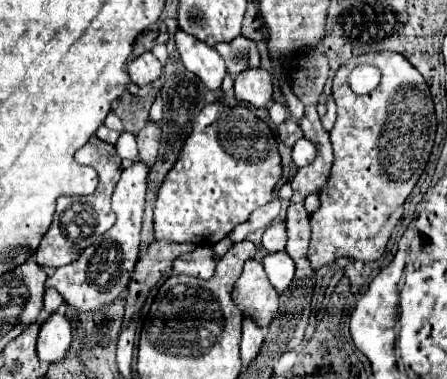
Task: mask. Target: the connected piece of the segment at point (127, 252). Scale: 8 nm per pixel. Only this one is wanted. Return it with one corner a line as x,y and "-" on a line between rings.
135,160
129,168
123,170
121,180
117,182
117,188
113,192
113,212
117,216
117,222
103,236
101,242
85,248
77,258
77,262
57,268
55,274
47,278
47,286
59,290
65,302
69,302
81,312
97,310
99,306
113,302
127,288
127,282
131,280
139,252
139,232
141,232
141,218
143,218
143,204
147,190
147,174
149,166
143,160

